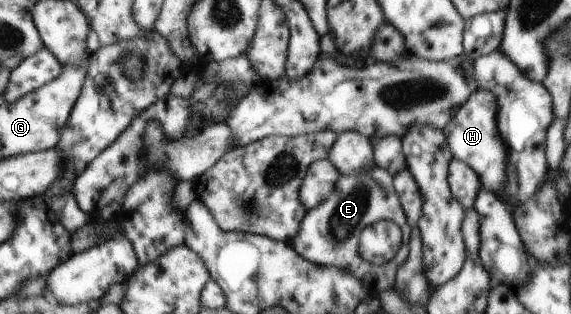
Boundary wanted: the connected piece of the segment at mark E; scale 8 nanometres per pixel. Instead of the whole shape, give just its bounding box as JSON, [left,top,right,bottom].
[290,166,412,294]

